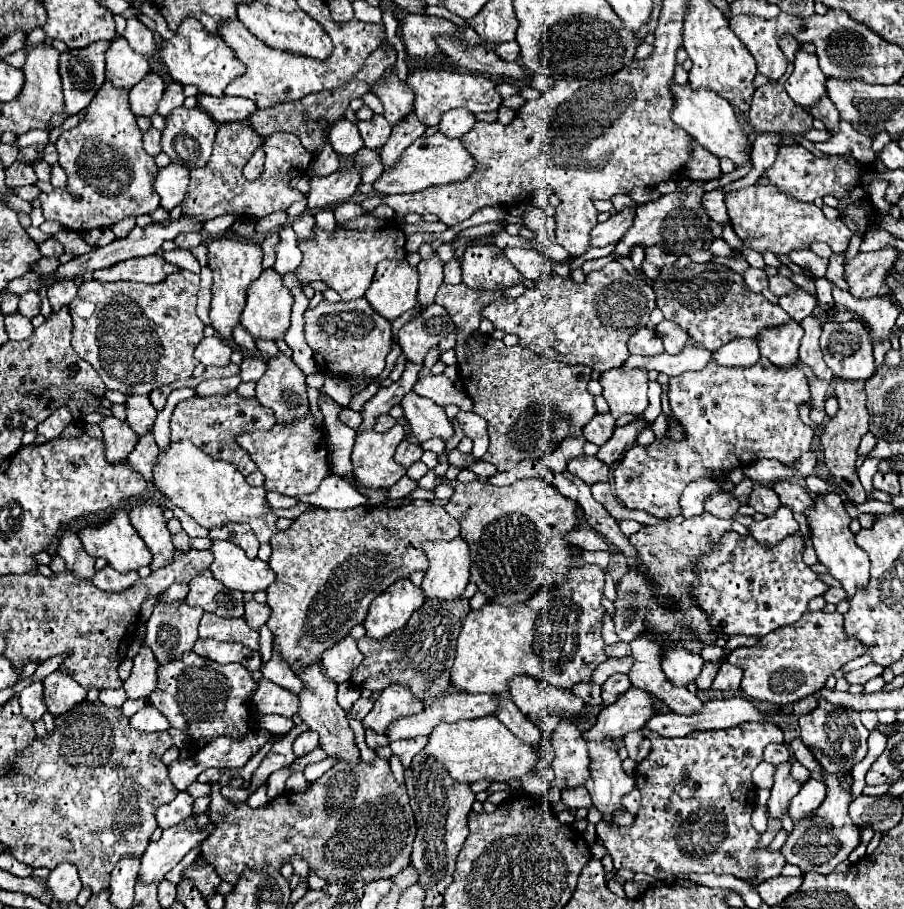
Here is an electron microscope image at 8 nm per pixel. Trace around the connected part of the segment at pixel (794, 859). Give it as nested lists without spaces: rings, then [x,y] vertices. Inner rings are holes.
[[[814,751],[816,759],[820,761],[824,771],[824,779],[828,785],[828,795],[824,803],[810,813],[804,821],[794,823],[794,831],[786,839],[784,847],[780,853],[786,857],[786,863],[798,865],[802,873],[818,873],[818,875],[828,875],[832,873],[840,863],[848,859],[852,849],[860,843],[860,831],[848,817],[848,805],[850,805],[850,771],[840,769],[836,763],[832,763],[826,755]],[[836,777],[842,777],[842,785],[838,783]]]

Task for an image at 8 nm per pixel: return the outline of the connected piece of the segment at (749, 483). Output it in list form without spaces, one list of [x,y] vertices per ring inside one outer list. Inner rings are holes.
[[[747,477],[744,478],[740,484],[736,485],[735,489],[732,491],[733,495],[742,503],[748,503],[748,497],[752,491],[754,482]]]

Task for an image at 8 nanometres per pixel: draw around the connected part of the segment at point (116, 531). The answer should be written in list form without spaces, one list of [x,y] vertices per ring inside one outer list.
[[[118,511],[110,521],[106,521],[100,527],[86,527],[78,533],[86,553],[90,553],[90,557],[98,559],[106,559],[108,567],[120,571],[120,573],[130,573],[130,571],[138,571],[140,567],[150,565],[152,561],[152,553],[150,549],[146,549],[146,543],[142,541],[142,537],[138,537],[138,531],[130,525],[130,517],[126,515],[126,511]]]

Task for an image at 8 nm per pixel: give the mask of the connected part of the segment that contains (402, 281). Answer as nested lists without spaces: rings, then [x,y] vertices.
[[[382,261],[376,267],[372,285],[366,291],[366,299],[372,309],[394,321],[402,313],[416,305],[418,293],[418,271],[408,261]]]

